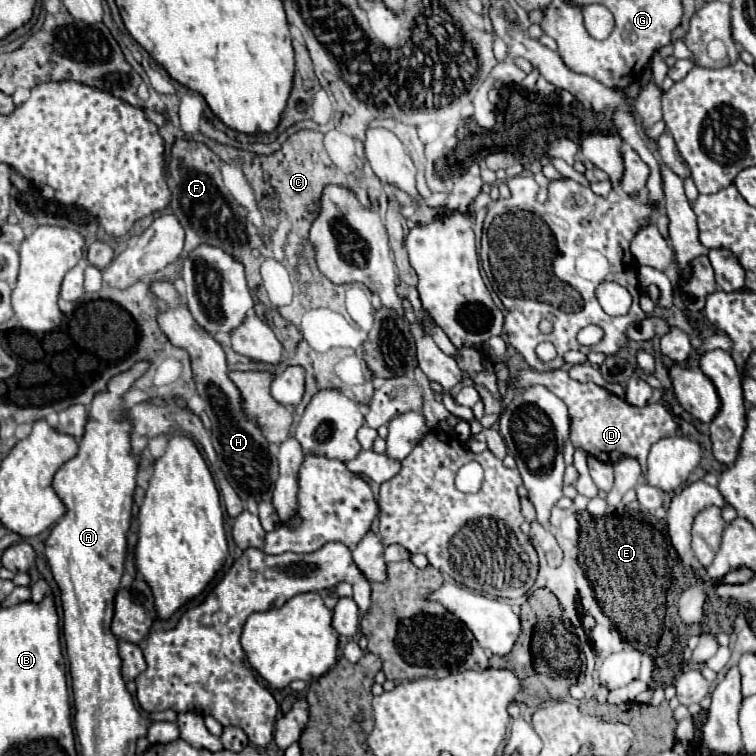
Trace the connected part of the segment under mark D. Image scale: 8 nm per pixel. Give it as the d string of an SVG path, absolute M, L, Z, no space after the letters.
M564 368L550 370L550 372L522 370L516 378L516 384L518 388L526 388L532 384L546 386L550 392L562 398L568 408L568 414L572 418L570 438L574 446L582 446L588 454L610 464L614 464L622 456L634 456L640 462L642 476L645 475L647 469L646 459L652 444L676 434L676 422L666 404L658 402L658 404L638 408L593 382L574 382Z

